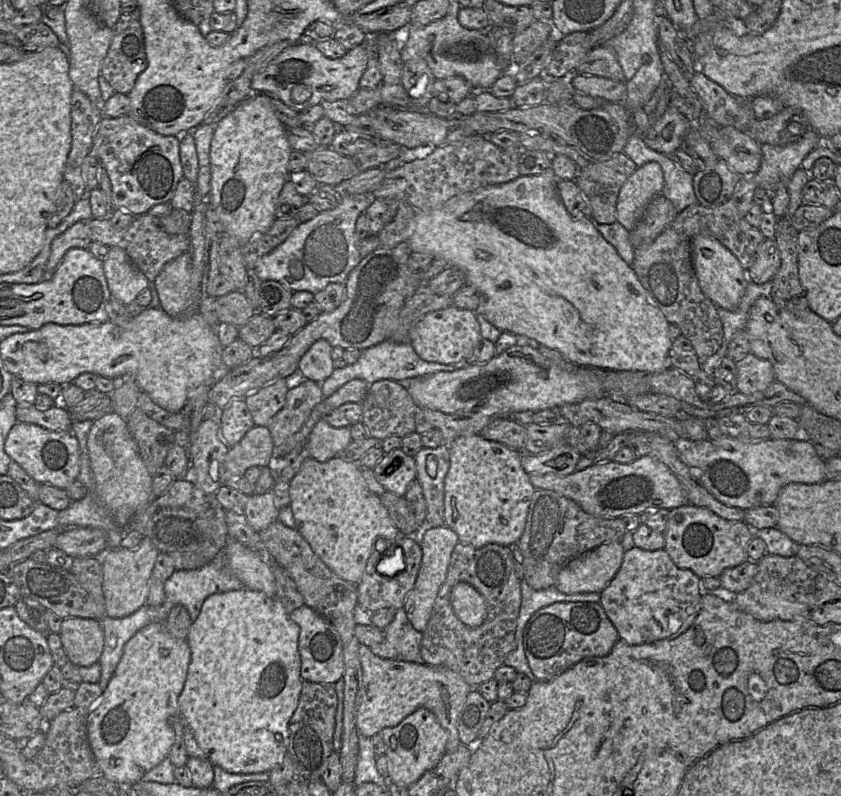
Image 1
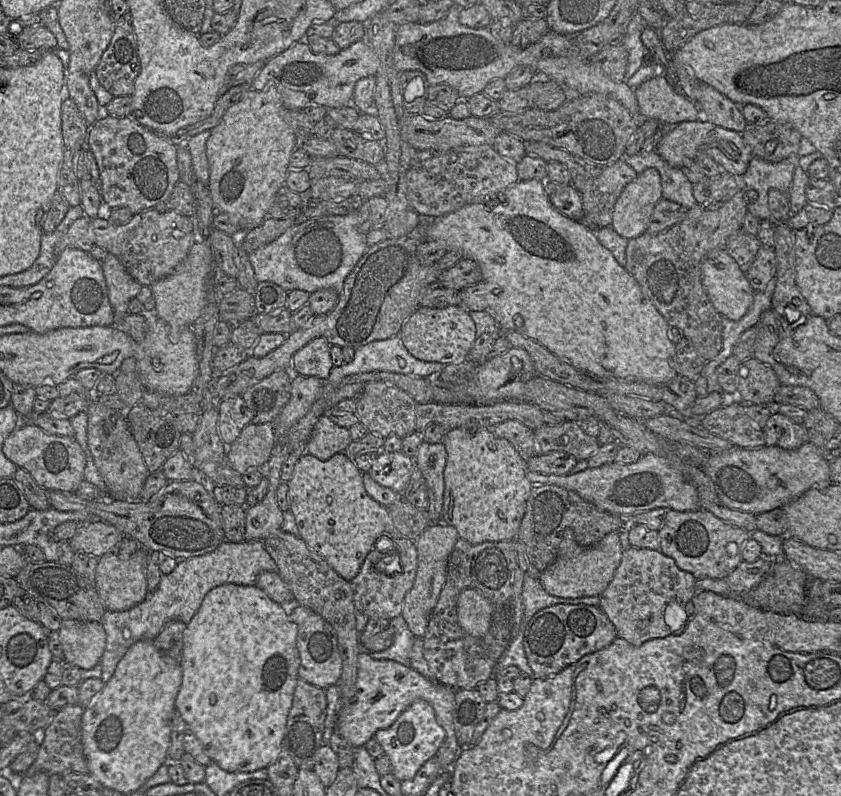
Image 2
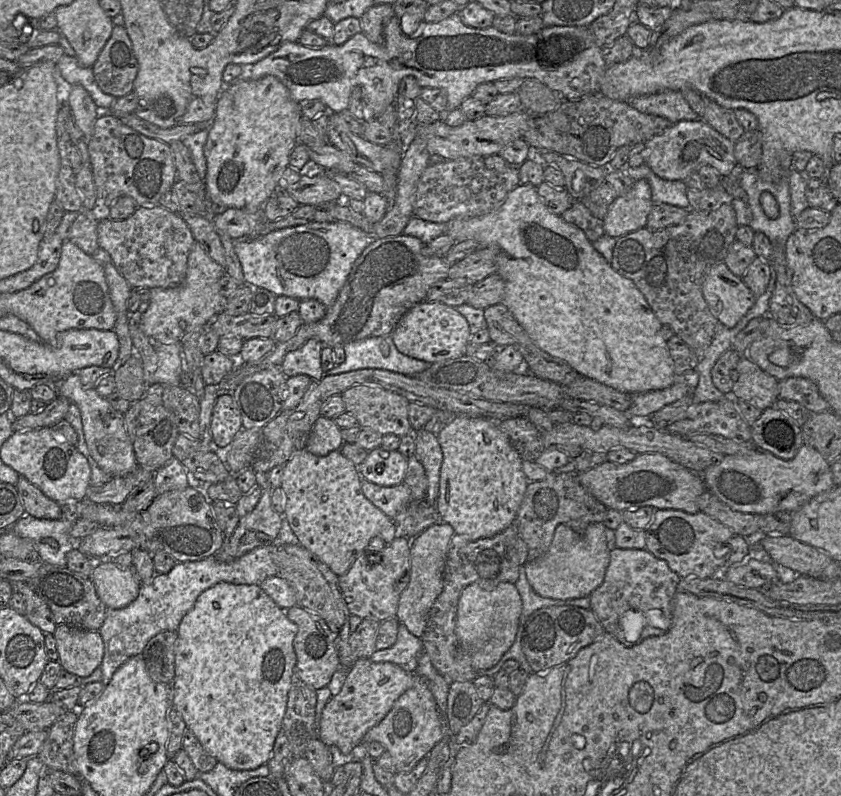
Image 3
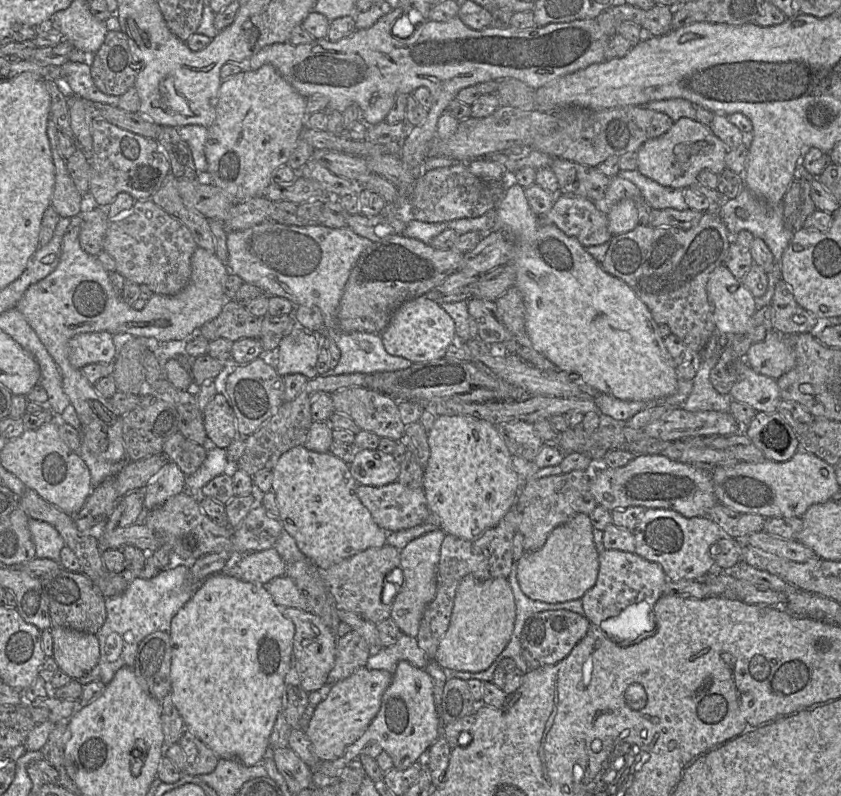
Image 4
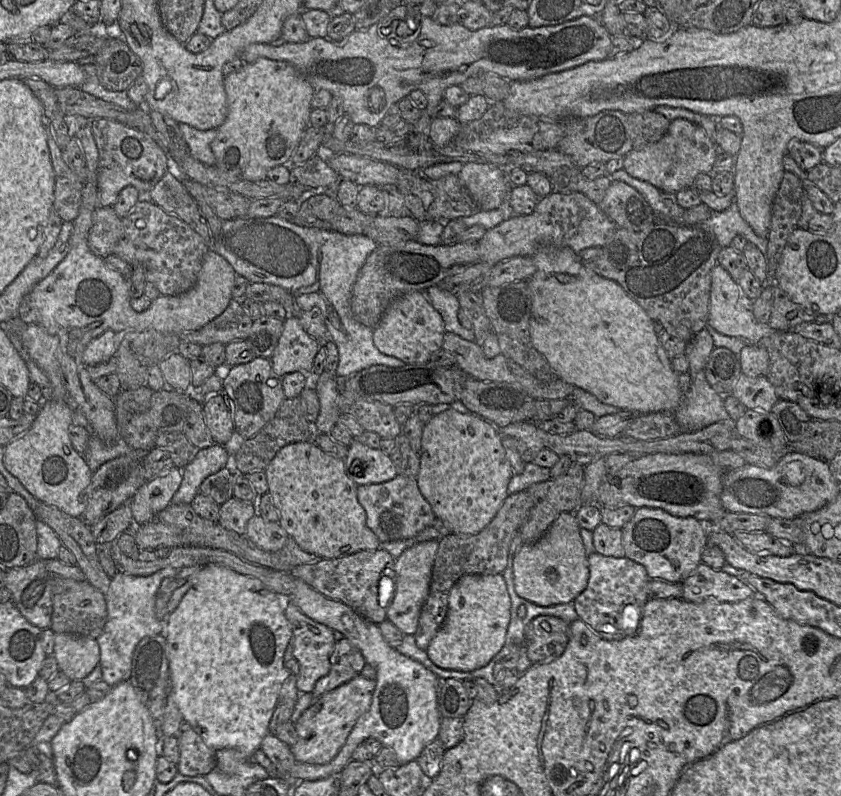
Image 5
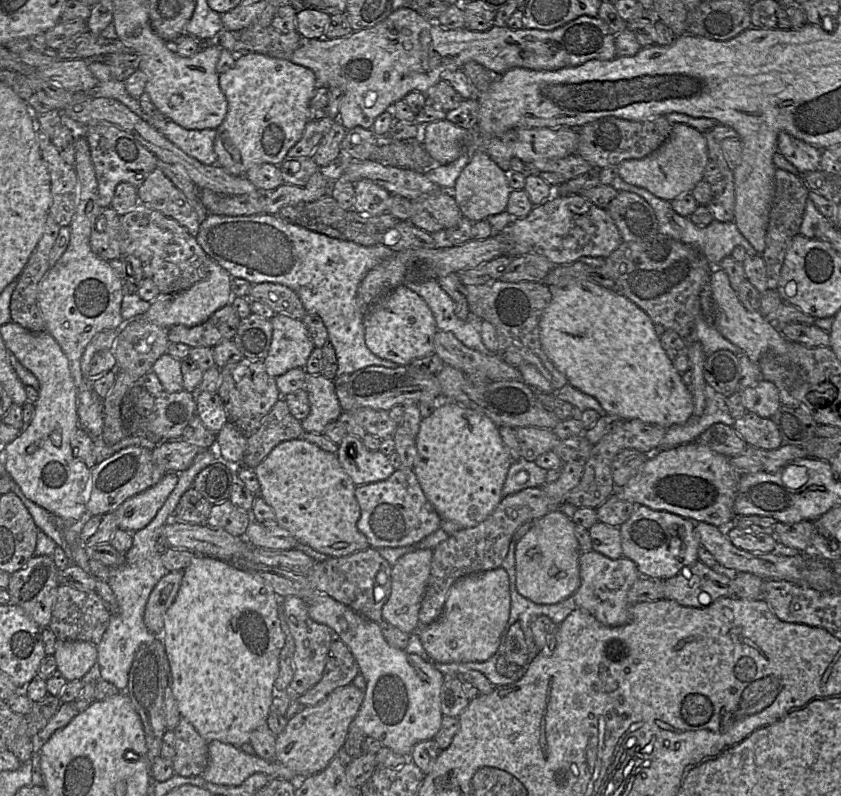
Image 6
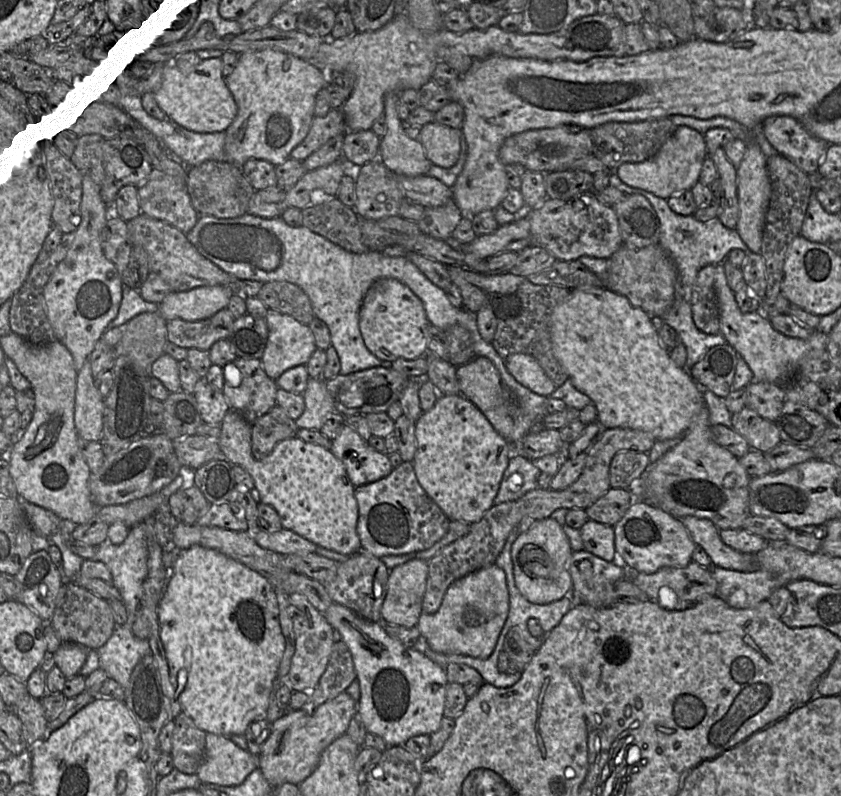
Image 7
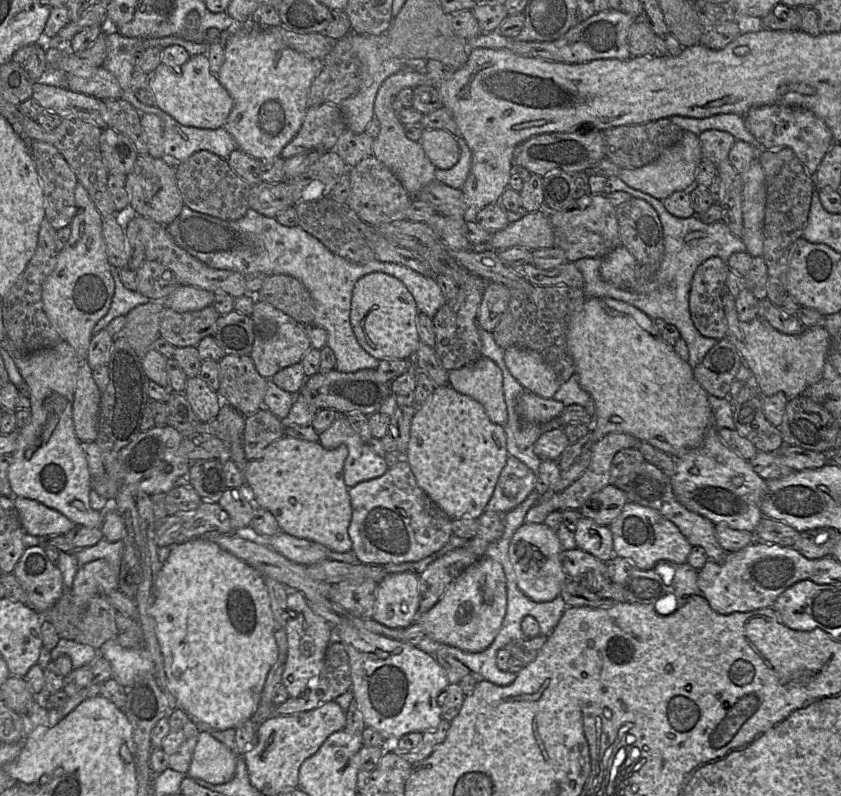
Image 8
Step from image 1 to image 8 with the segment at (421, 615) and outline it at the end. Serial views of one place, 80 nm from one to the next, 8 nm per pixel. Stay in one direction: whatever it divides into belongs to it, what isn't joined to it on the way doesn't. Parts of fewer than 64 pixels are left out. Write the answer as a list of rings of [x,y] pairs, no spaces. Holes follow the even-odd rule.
[[[388,573],[375,590],[372,619],[392,629],[407,628],[419,615],[419,575]]]

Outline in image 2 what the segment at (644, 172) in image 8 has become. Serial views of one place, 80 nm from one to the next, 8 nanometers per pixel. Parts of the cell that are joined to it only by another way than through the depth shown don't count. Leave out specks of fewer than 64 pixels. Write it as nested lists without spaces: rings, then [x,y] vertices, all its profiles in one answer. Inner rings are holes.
[[[705,117],[697,121],[681,122],[669,127],[656,145],[655,151],[672,167],[695,161],[700,155],[707,155],[717,162],[722,171],[741,177],[753,158],[750,147],[745,143],[742,133],[716,126]]]

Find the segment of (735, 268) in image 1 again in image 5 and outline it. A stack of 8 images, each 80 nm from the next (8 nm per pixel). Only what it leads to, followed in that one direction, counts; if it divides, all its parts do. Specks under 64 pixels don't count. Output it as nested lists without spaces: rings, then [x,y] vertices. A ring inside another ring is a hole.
[[[716,265],[711,274],[710,306],[708,325],[716,332],[737,337],[748,344],[758,344],[759,341],[774,332],[768,324],[756,321],[753,314],[753,300],[749,299],[735,282],[730,274],[722,266]]]

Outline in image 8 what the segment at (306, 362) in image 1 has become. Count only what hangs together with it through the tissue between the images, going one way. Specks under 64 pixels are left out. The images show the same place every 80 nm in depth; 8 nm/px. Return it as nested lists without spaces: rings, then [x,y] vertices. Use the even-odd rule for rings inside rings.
[[[256,298],[250,317],[254,331],[250,358],[258,373],[268,380],[280,370],[300,363],[312,347],[304,324],[297,322],[264,300]]]

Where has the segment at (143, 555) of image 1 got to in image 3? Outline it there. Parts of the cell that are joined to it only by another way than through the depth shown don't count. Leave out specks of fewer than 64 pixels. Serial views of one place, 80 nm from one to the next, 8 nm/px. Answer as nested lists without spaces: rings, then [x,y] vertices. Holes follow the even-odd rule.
[[[100,557],[101,562],[92,573],[92,581],[95,586],[98,597],[108,608],[120,609],[133,602],[140,591],[141,580],[130,567],[121,568],[107,557]]]

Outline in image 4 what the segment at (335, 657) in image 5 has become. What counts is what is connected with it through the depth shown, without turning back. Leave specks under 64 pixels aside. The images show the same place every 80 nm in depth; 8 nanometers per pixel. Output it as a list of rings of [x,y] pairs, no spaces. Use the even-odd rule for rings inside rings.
[[[356,631],[337,638],[335,664],[327,677],[326,684],[333,685],[365,667],[371,655],[366,640]]]

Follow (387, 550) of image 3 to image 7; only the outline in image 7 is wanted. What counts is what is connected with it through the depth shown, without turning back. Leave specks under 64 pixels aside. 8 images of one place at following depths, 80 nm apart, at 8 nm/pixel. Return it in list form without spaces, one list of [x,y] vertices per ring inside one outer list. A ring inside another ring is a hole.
[[[360,551],[340,562],[333,580],[322,584],[333,602],[349,608],[366,620],[380,622],[389,572],[380,558]]]

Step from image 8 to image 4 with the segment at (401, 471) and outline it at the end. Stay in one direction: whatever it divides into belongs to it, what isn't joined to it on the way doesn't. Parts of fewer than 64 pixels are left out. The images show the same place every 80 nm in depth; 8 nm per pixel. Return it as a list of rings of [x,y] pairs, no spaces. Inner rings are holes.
[[[399,481],[384,486],[359,485],[357,495],[387,533],[421,525],[430,514],[424,490],[408,488]]]

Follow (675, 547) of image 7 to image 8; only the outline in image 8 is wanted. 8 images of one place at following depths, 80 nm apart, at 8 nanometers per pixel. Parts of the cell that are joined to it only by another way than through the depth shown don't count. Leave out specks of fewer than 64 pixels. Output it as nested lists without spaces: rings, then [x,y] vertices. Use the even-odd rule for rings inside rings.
[[[628,501],[621,514],[609,525],[616,556],[625,558],[637,568],[648,570],[659,562],[687,562],[692,545],[679,528],[657,510]]]

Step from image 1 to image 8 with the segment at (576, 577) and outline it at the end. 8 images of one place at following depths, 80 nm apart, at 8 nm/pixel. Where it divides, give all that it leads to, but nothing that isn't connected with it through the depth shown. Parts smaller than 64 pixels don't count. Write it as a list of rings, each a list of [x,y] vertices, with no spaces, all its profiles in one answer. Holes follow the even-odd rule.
[[[524,523],[516,530],[508,555],[518,587],[524,595],[535,602],[551,601],[560,595],[567,579],[561,561],[562,551],[563,547],[556,531],[545,523]]]

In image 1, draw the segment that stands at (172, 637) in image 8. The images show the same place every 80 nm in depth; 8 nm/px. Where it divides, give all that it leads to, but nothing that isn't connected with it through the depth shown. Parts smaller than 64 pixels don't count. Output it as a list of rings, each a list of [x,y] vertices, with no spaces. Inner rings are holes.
[[[244,587],[238,590],[214,593],[204,600],[201,611],[196,620],[192,622],[187,637],[191,649],[191,660],[184,687],[178,697],[178,705],[179,713],[184,718],[187,726],[193,730],[199,746],[204,750],[212,764],[220,766],[229,773],[269,772],[288,753],[289,720],[297,707],[303,681],[300,676],[298,637],[299,626],[289,618],[281,602],[276,597],[270,597],[262,591]]]

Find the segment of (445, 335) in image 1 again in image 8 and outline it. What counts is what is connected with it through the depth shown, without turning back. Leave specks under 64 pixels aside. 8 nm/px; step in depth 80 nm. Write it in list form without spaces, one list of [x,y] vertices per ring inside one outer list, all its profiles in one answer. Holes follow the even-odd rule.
[[[372,272],[359,278],[353,287],[352,298],[351,298],[351,310],[350,310],[350,323],[351,323],[353,332],[360,346],[368,354],[370,354],[371,356],[373,356],[379,361],[387,360],[387,359],[410,359],[413,362],[414,354],[417,351],[420,344],[420,338],[416,328],[416,317],[418,313],[419,311],[417,309],[417,306],[412,294],[408,291],[404,283],[401,282],[399,279],[395,278],[394,276],[388,275],[383,272]]]

